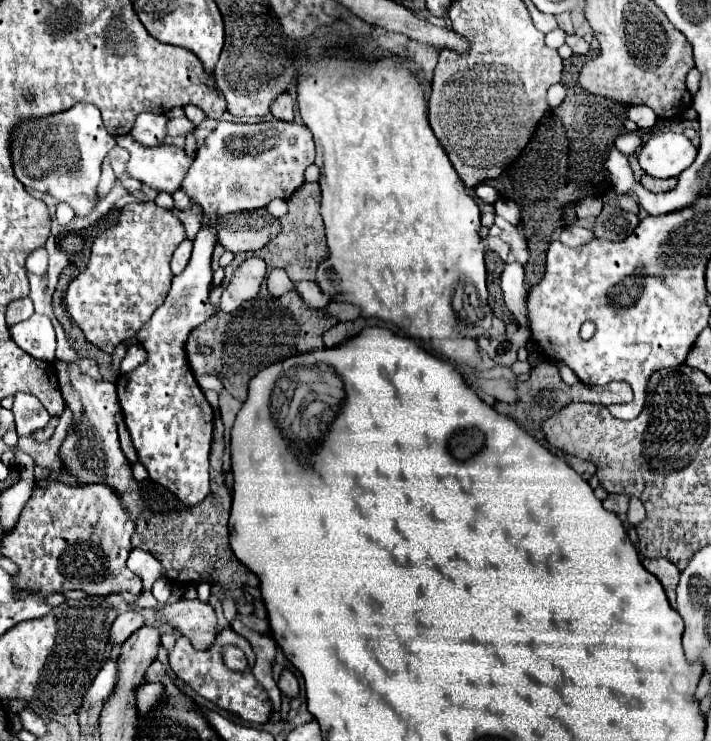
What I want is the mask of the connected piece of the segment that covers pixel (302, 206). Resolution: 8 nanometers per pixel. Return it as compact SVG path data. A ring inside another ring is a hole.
M304 183L290 199L288 199L288 213L284 217L280 217L280 225L282 231L272 239L272 243L268 243L266 247L262 247L256 253L240 253L232 259L232 263L224 269L226 277L222 281L222 285L218 289L210 291L210 303L218 305L220 303L220 295L226 289L226 285L232 279L232 273L236 271L236 267L246 259L246 257L262 257L266 261L268 271L272 271L274 267L282 267L290 281L314 281L314 273L318 263L326 257L326 241L324 241L324 233L322 233L322 219L320 219L320 185L318 183Z

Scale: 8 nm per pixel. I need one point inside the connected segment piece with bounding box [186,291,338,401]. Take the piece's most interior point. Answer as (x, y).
(234, 346)

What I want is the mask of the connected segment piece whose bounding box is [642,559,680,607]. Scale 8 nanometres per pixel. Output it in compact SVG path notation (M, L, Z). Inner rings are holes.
M644 559L642 565L644 565L652 575L658 577L658 581L662 583L662 587L664 587L664 591L666 591L666 595L668 595L670 605L674 607L674 605L676 605L676 593L674 593L674 589L676 589L676 585L678 585L678 577L680 577L680 571L676 569L676 565L670 563L668 559Z

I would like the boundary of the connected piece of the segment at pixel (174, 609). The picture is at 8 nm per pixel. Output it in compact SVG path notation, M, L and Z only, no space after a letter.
M180 599L180 601L172 603L172 605L162 607L160 621L170 621L182 635L186 635L192 641L194 649L200 649L200 651L210 649L212 643L214 643L214 639L216 639L216 635L218 635L216 613L210 607L210 603L202 603L200 599L192 599L192 601L190 599Z

